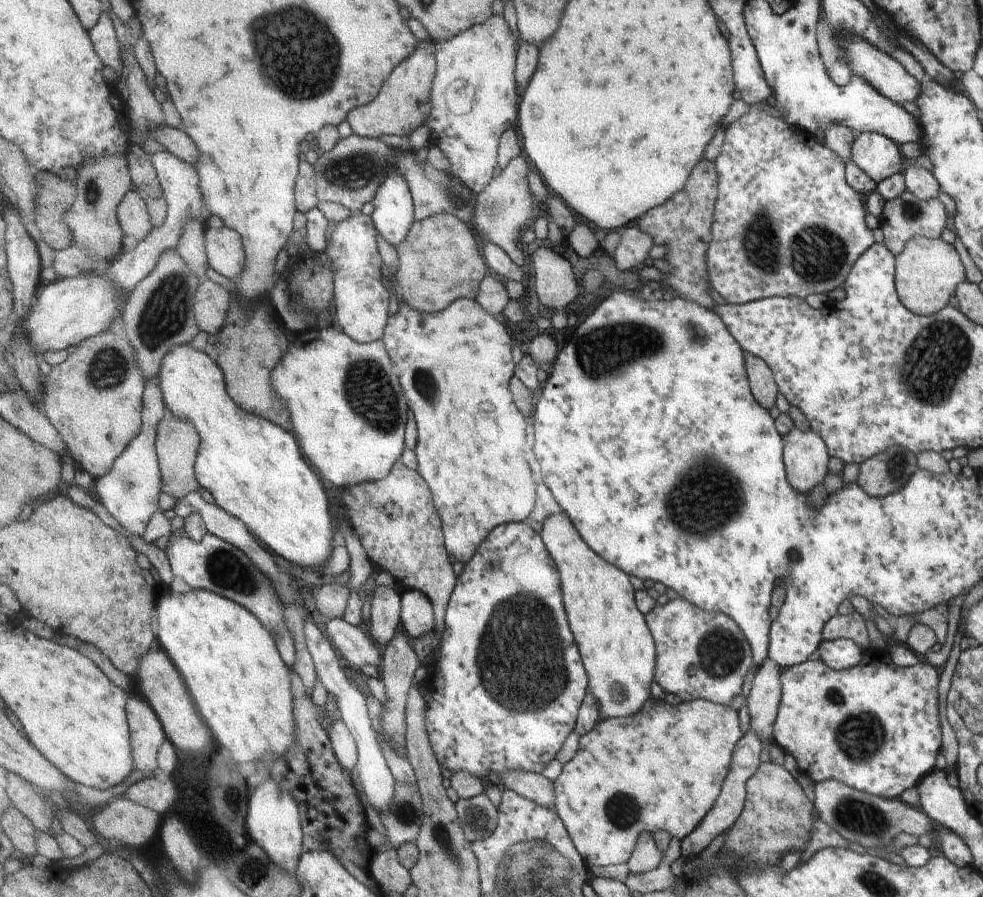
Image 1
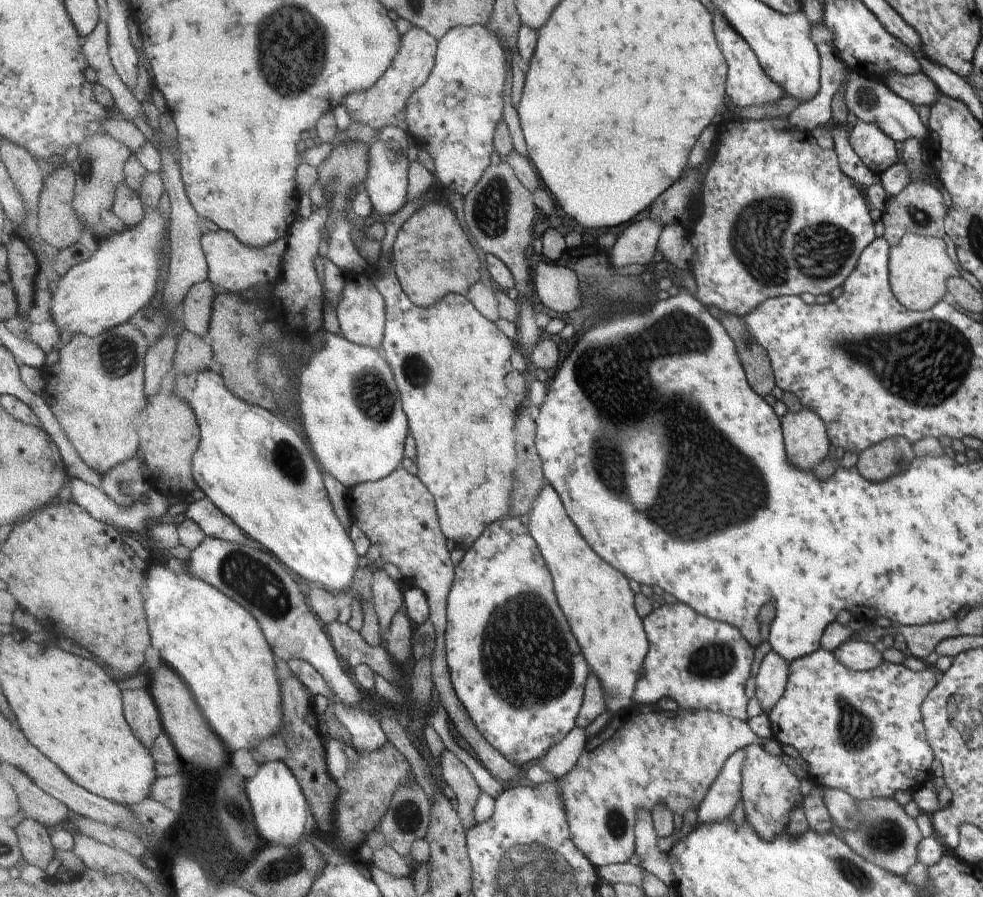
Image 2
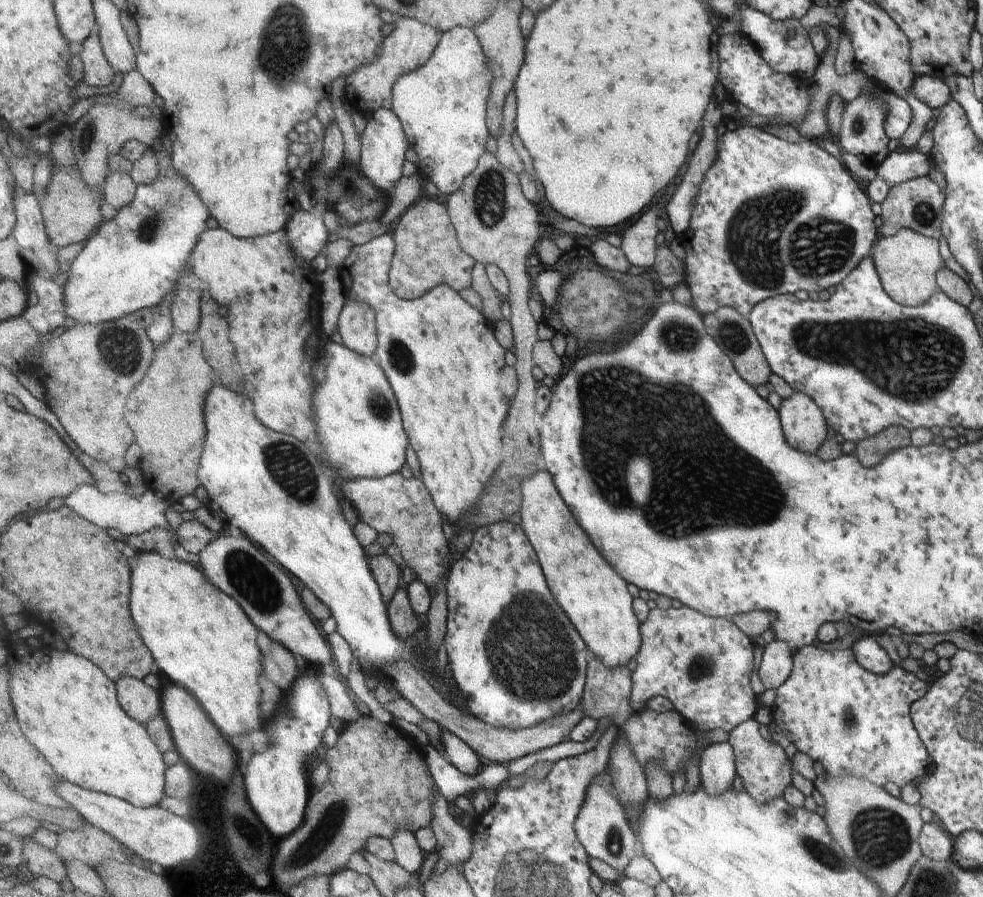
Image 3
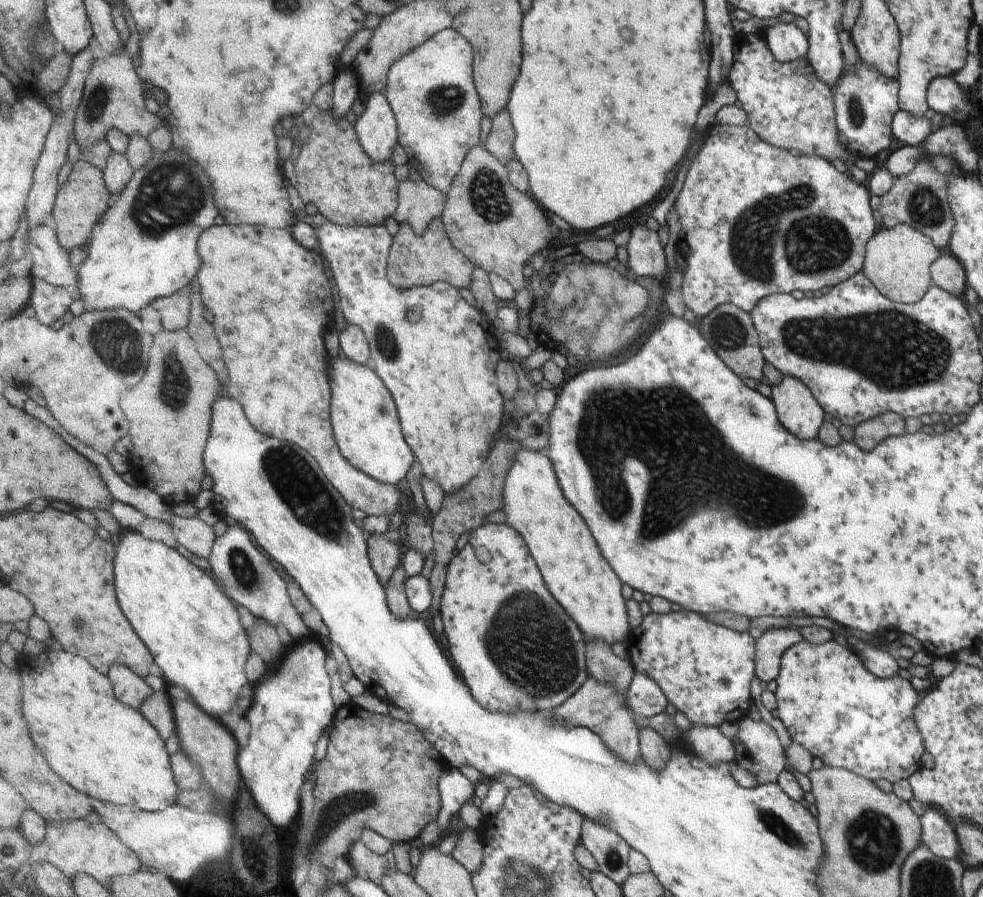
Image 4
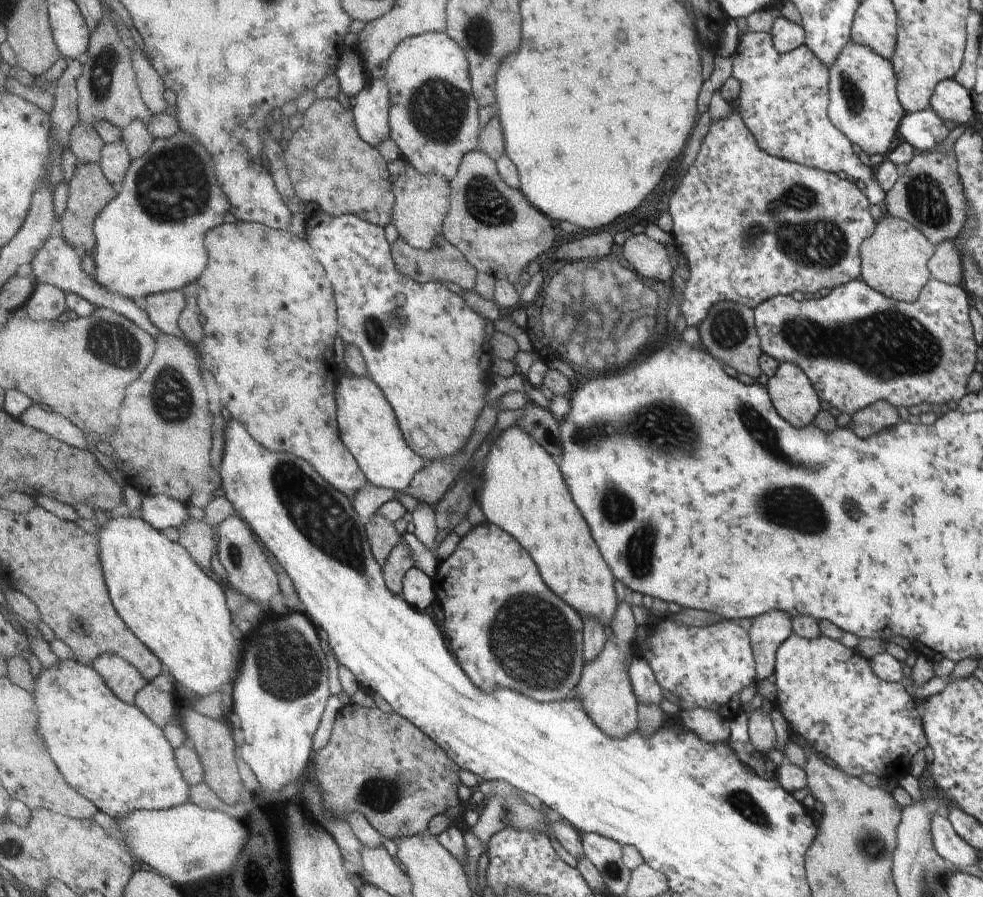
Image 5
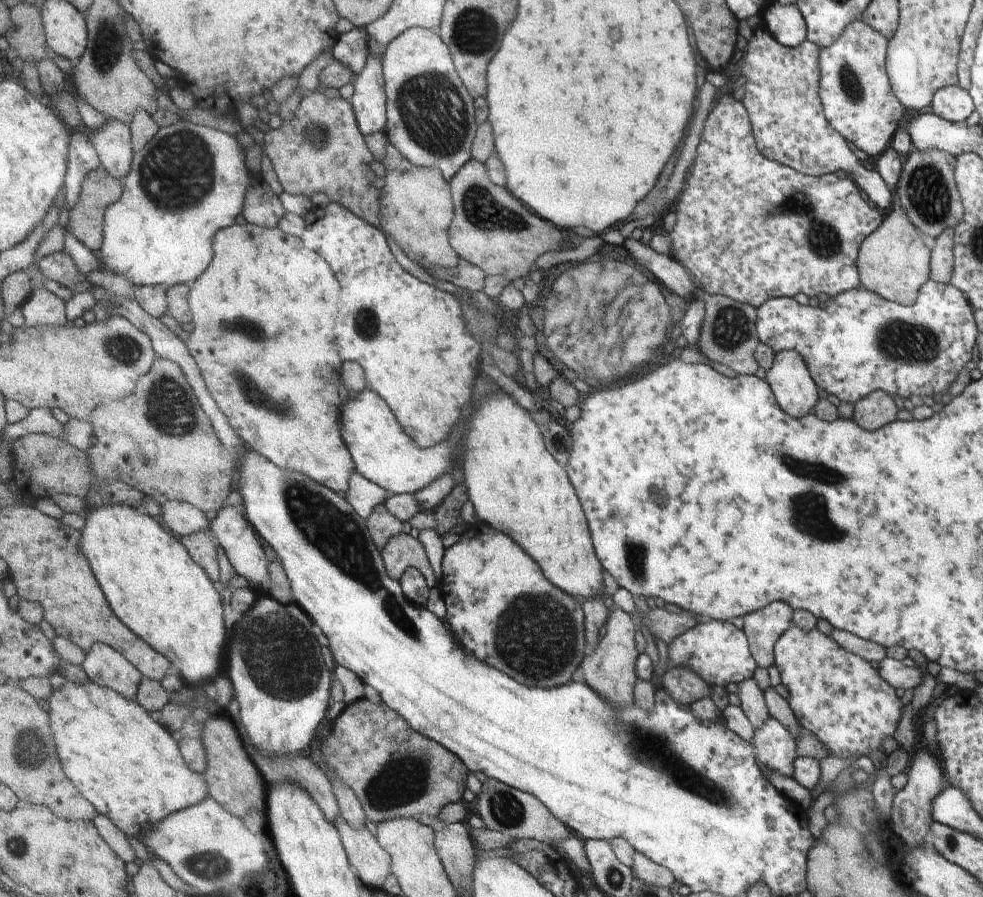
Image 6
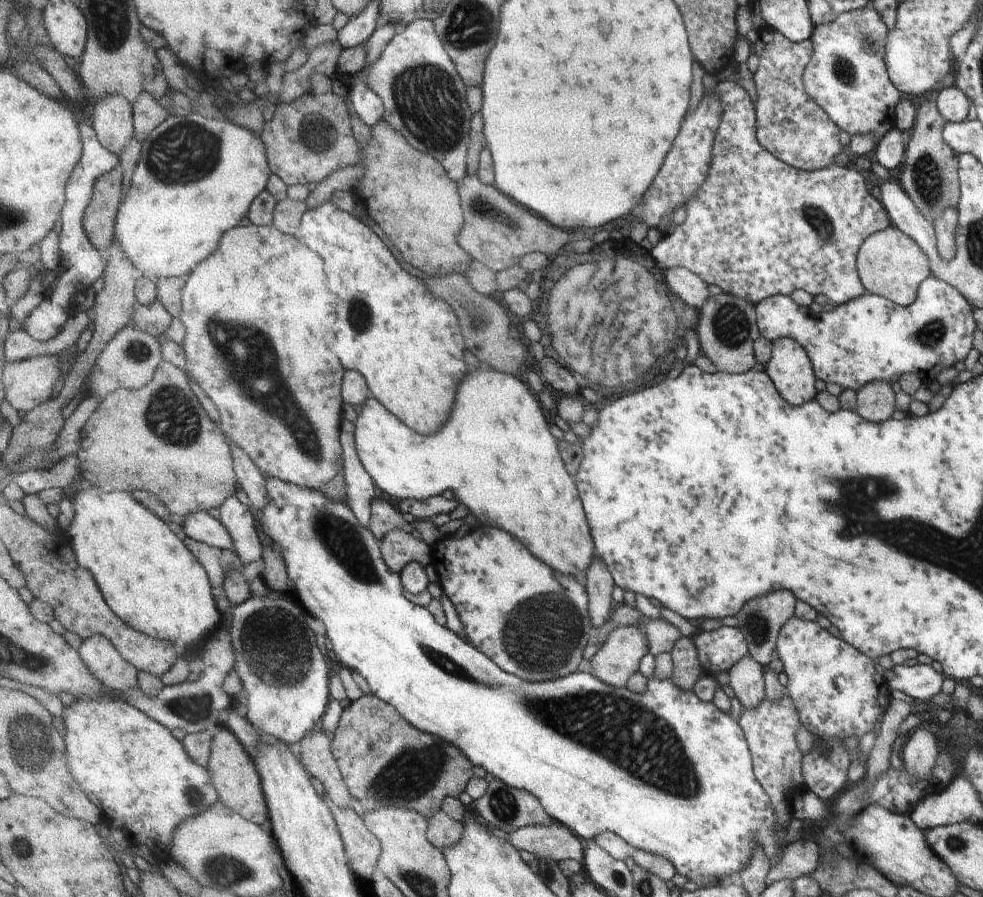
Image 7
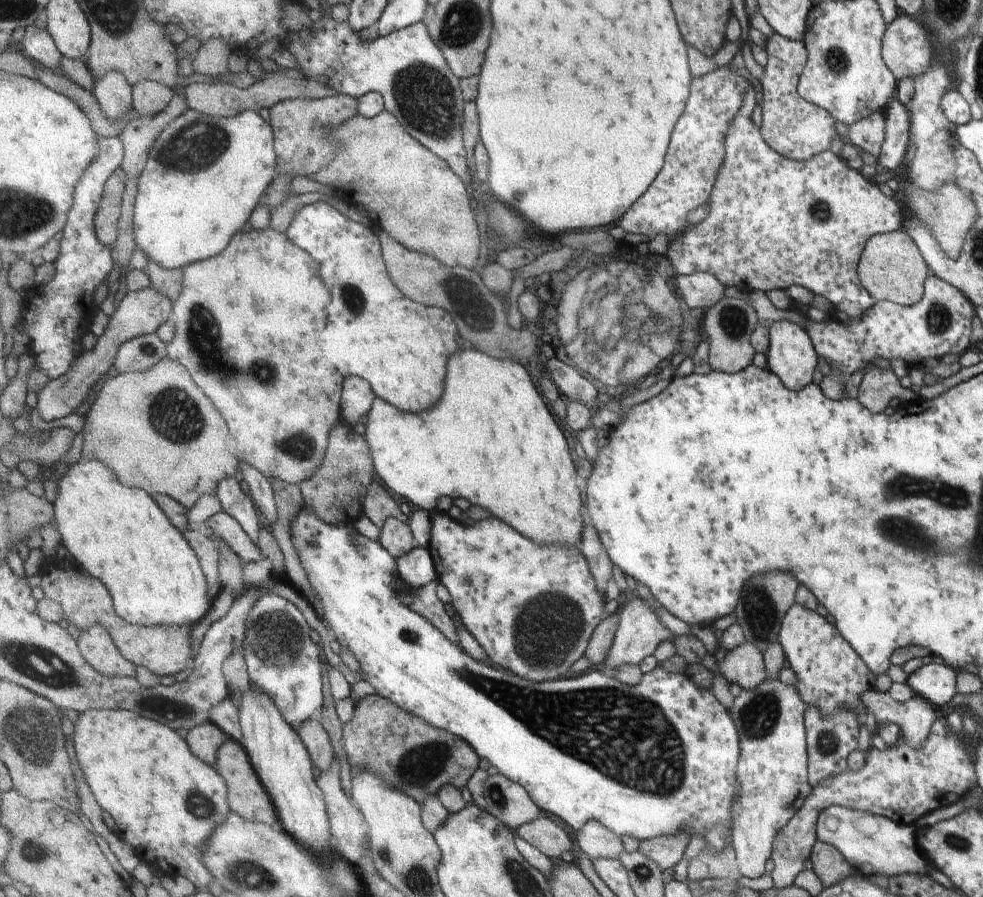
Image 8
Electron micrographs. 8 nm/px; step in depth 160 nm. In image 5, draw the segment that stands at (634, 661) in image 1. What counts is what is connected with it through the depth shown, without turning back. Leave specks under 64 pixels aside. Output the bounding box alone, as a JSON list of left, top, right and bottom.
[479,426,621,625]

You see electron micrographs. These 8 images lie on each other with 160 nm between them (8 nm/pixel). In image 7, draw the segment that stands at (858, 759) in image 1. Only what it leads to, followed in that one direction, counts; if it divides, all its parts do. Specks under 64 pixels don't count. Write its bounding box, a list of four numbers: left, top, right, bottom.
[775,616,889,741]

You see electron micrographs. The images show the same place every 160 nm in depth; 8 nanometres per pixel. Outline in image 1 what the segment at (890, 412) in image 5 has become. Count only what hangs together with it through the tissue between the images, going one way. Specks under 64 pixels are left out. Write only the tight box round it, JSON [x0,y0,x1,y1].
[855,445,915,498]

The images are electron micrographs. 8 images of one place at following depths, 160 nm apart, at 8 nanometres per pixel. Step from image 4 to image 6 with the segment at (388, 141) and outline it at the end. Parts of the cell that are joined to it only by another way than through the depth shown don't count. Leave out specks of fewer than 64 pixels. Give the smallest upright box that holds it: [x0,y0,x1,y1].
[350,54,388,134]

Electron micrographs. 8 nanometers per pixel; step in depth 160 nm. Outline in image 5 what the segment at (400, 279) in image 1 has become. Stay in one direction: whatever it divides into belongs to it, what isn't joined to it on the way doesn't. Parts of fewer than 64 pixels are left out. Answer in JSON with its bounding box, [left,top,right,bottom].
[392,234,479,290]

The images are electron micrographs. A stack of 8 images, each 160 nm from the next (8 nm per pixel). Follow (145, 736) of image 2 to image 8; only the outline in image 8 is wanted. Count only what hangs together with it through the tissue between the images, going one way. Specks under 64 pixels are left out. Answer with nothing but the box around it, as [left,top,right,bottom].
[78,624,138,678]

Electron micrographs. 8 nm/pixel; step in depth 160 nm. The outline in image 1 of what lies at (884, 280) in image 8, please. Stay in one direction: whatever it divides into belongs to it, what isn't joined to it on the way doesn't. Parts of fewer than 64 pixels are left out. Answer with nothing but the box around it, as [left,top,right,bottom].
[894,236,965,316]

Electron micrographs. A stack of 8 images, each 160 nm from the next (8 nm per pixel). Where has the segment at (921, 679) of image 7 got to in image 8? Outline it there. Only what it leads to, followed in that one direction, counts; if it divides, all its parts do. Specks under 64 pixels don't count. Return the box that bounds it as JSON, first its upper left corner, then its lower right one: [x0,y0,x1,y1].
[903,663,956,708]

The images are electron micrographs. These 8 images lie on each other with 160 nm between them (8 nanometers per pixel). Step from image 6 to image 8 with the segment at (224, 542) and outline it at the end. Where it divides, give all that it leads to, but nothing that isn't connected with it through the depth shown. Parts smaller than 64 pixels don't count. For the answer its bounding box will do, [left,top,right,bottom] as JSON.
[217,477,262,544]

